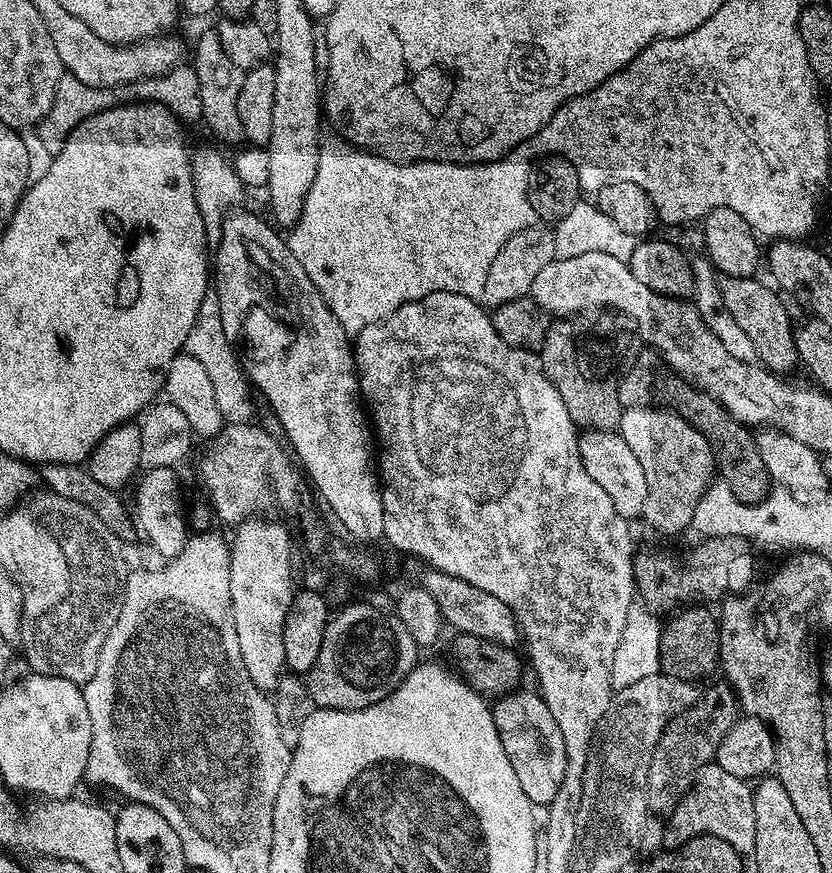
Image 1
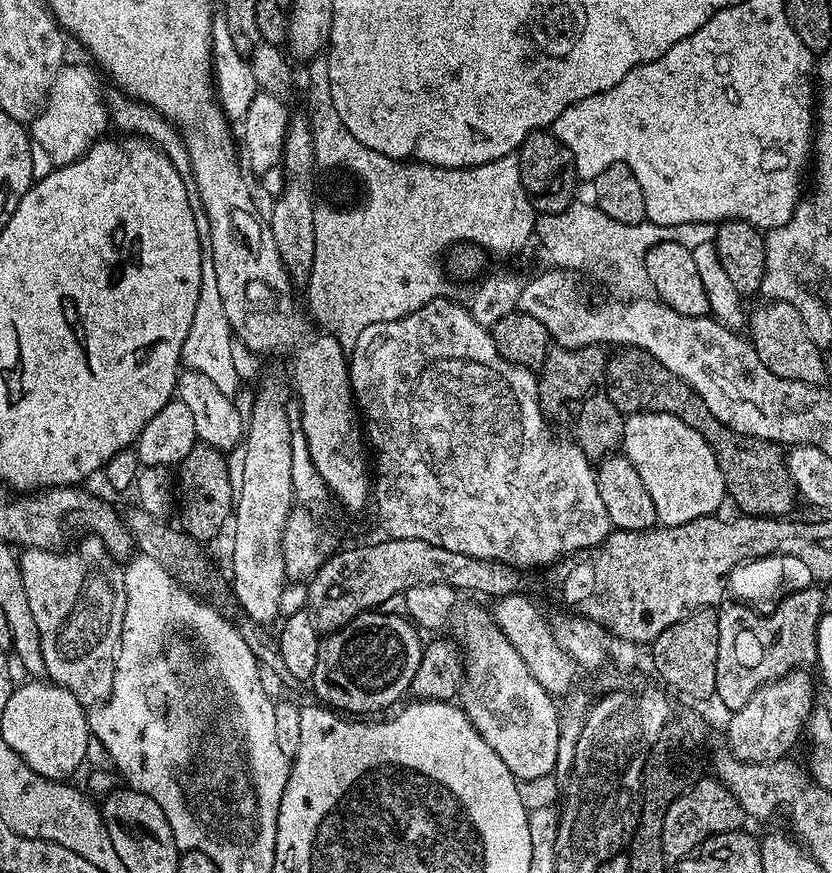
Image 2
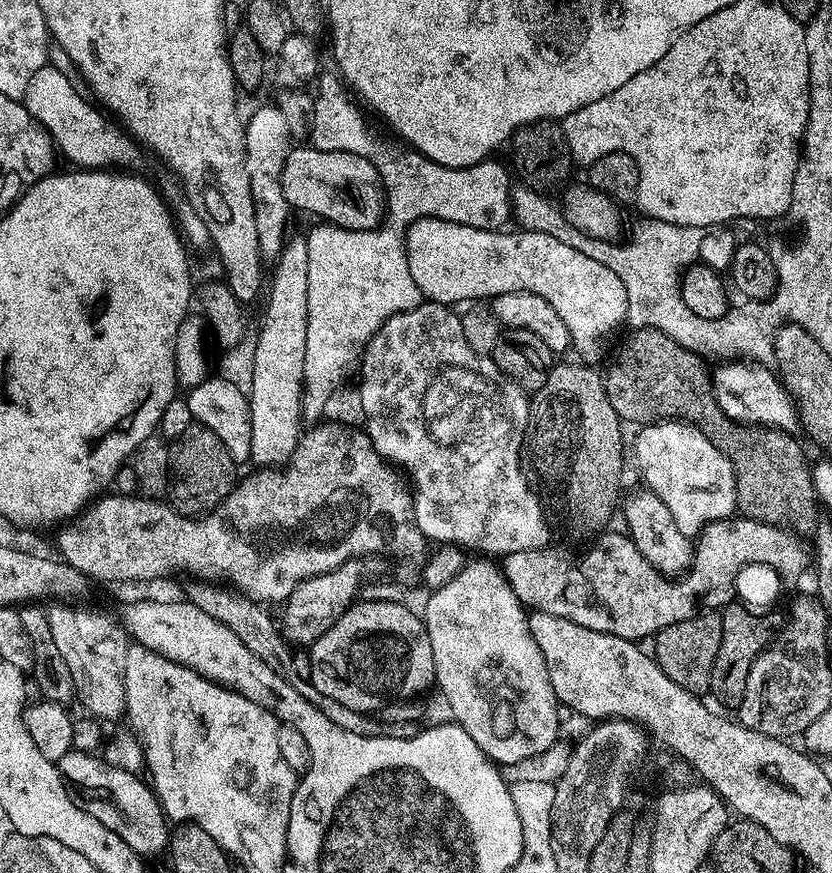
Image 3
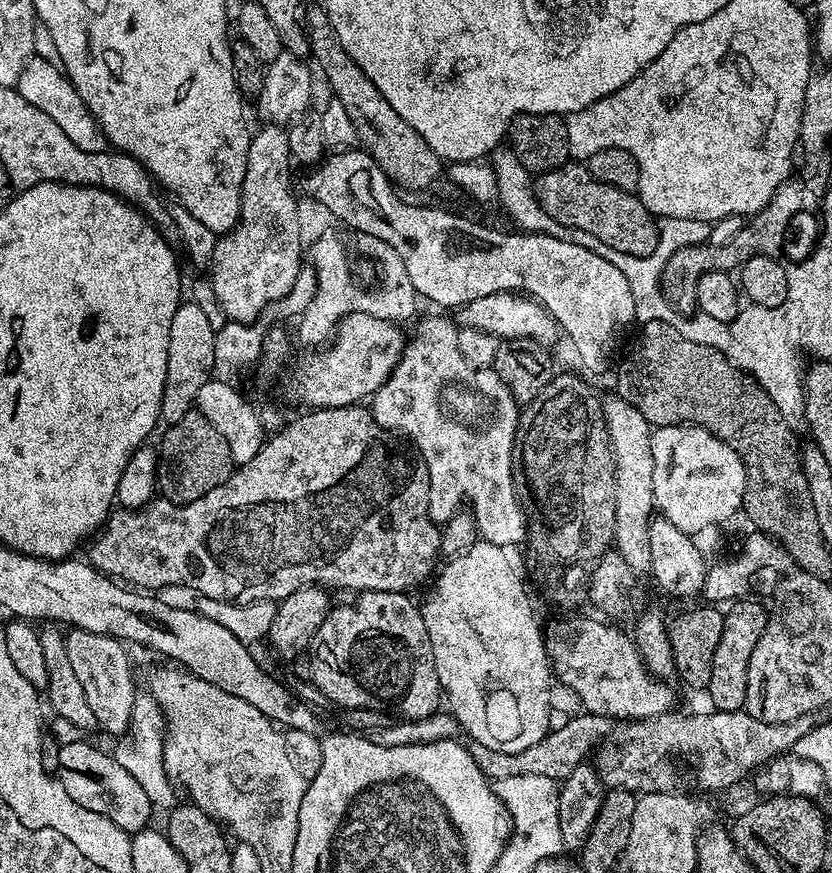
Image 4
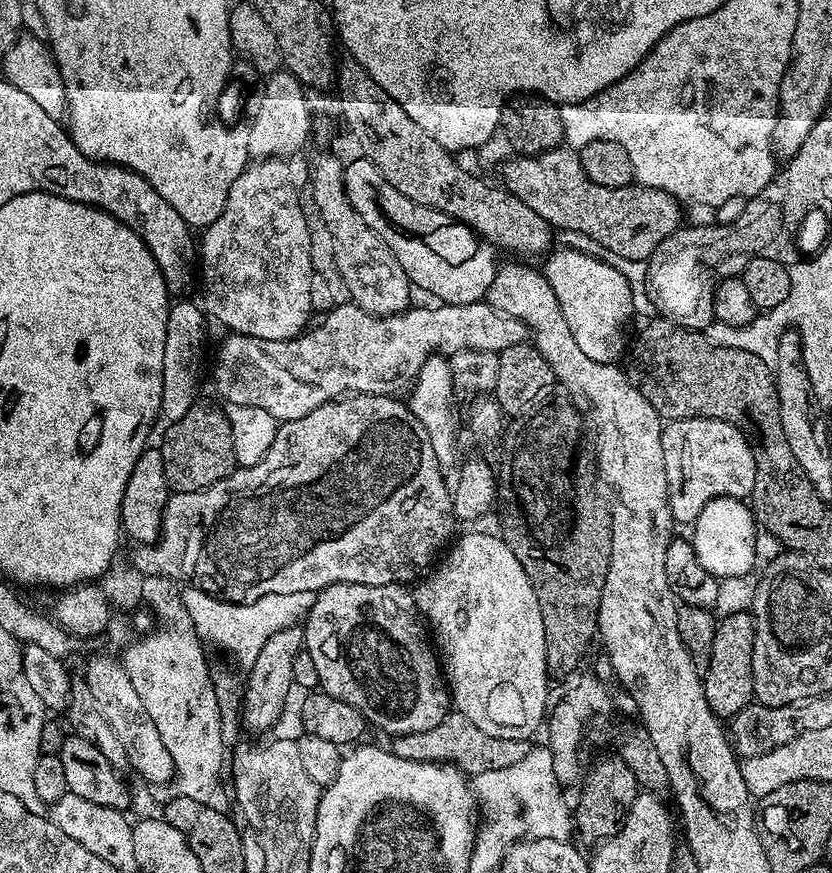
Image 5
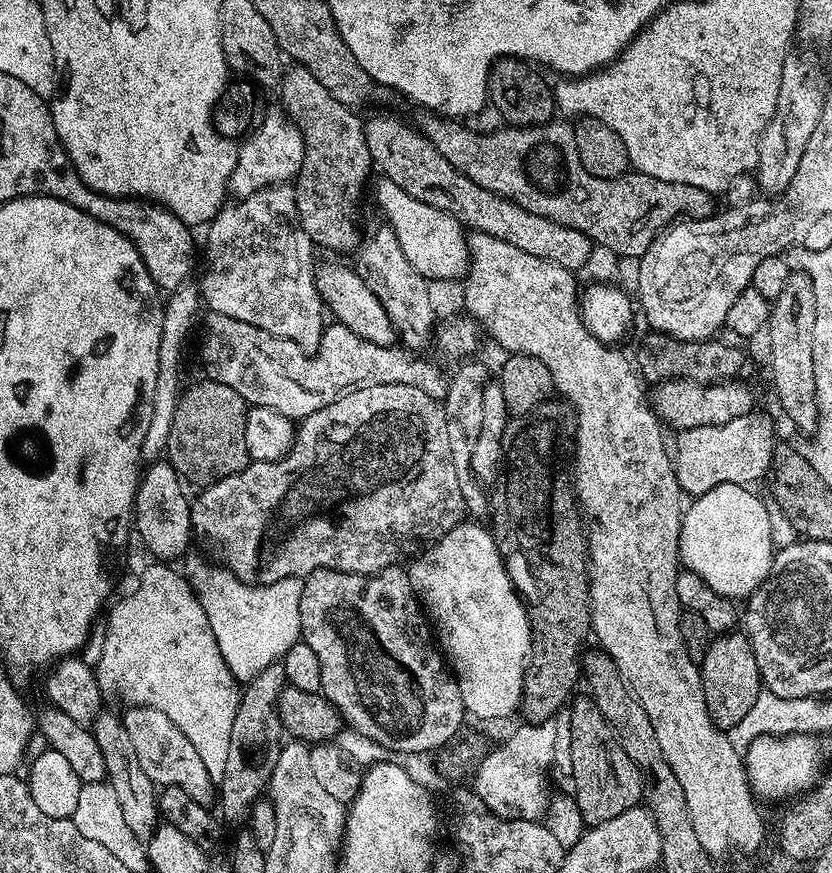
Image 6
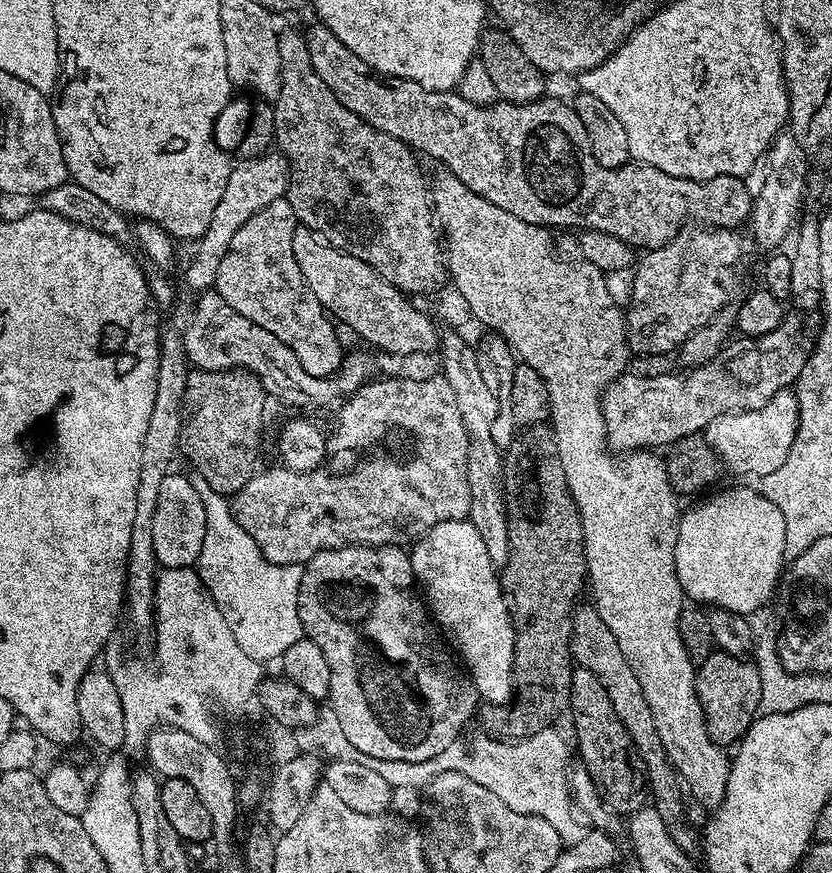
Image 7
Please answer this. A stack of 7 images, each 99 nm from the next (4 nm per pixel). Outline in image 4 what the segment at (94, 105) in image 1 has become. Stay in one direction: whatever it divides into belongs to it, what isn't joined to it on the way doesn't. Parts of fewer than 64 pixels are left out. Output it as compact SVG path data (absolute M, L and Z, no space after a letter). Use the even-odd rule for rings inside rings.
M39 58L29 60L24 65L18 82L14 85L16 91L22 94L22 98L26 98L26 102L30 102L30 106L38 106L38 110L42 110L42 114L54 118L54 122L58 122L58 127L66 134L66 138L70 138L70 142L74 142L74 146L78 146L78 150L105 151L104 135L100 133L100 128L90 114L86 102L82 102L78 90L74 90L74 86L63 71L51 59L49 60L39 60Z

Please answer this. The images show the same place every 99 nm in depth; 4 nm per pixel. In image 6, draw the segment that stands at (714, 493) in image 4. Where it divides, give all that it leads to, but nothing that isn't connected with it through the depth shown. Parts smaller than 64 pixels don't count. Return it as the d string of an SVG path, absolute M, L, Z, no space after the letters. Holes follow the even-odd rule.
M756 415L739 416L725 424L685 428L677 435L674 463L681 493L700 497L720 483L752 486L755 480L769 475L777 447L776 432L766 417Z

